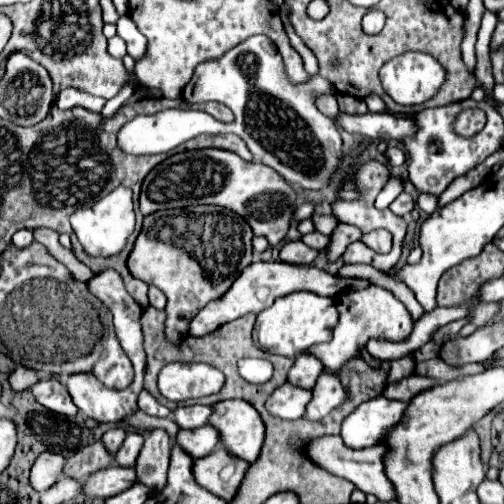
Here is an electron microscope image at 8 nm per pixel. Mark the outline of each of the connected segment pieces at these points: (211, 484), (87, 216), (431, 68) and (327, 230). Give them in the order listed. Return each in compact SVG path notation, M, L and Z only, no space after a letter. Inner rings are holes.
M222 446L214 448L210 454L202 458L194 458L192 474L200 488L224 498L226 502L232 500L244 472L248 470L248 462L230 456Z
M124 186L114 188L108 196L104 196L94 206L82 206L70 216L72 230L88 256L114 256L114 254L118 254L124 248L126 238L132 234L134 222L136 220L134 220L134 206L132 206L132 190L124 188Z
M408 52L388 60L380 68L380 82L392 100L408 106L408 104L416 104L418 100L430 100L438 92L440 84L444 82L444 68L440 68L440 64L424 52Z
M312 216L314 224L316 224L316 230L322 232L322 234L332 234L332 230L336 228L336 220L332 216Z

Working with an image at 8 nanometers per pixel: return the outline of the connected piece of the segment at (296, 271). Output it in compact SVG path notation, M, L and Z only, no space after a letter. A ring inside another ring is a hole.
M256 260L244 272L234 280L232 288L226 292L224 298L208 304L192 322L190 322L190 336L204 336L214 330L214 318L218 324L232 322L236 318L242 318L246 314L260 314L264 308L268 308L278 296L286 296L298 290L308 290L320 296L336 296L340 290L346 288L366 288L370 282L366 280L342 280L336 274L328 274L316 266L294 266L286 262L262 262Z

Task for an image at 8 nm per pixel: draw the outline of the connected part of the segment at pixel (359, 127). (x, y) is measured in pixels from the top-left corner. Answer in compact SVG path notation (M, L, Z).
M366 112L358 116L340 114L336 124L352 134L366 136L370 140L400 140L416 134L416 122L410 116L396 116L390 112Z

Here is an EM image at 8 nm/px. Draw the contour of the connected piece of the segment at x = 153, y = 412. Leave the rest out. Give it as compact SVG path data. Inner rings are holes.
M140 392L140 408L148 414L148 416L170 416L170 410L166 406L162 406L150 392Z

